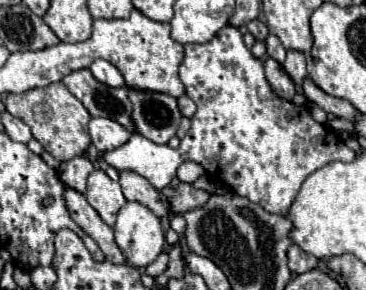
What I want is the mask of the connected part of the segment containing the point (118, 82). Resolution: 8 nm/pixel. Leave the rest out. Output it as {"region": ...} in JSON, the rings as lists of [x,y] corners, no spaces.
{"region":[[[97,59],[93,61],[93,65],[89,67],[89,71],[93,73],[93,77],[109,87],[123,87],[123,75],[119,73],[119,69],[115,65],[111,65],[105,59]]]}

